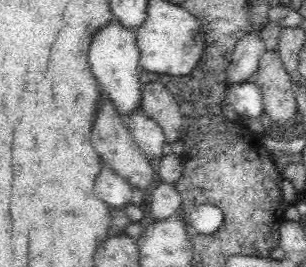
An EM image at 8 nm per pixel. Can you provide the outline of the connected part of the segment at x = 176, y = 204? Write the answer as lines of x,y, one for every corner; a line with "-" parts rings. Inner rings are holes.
157,181
156,188
147,198
151,205
146,210
146,220
159,221
180,215
181,198
174,184

